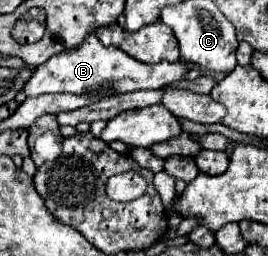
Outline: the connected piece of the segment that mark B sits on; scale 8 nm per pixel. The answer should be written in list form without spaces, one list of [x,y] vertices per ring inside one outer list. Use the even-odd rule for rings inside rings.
[[[90,33],[82,45],[62,51],[54,55],[44,65],[36,67],[30,81],[26,83],[24,91],[28,97],[36,97],[42,93],[98,93],[98,89],[110,89],[112,94],[124,94],[137,90],[159,89],[163,86],[182,81],[186,77],[188,69],[184,63],[168,63],[162,61],[158,65],[146,65],[138,63],[136,59],[130,59],[124,51],[118,51],[118,47],[102,45],[94,33]]]

